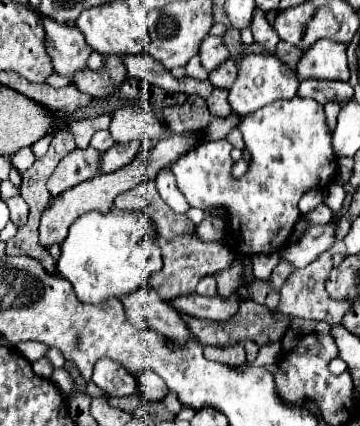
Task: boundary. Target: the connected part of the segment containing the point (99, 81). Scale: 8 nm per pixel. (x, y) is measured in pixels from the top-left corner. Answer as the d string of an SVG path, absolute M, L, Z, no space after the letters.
M106 56L102 70L78 70L74 74L74 86L84 94L90 94L92 98L106 98L118 88L118 82L122 82L124 78L126 70L122 70L120 56Z

